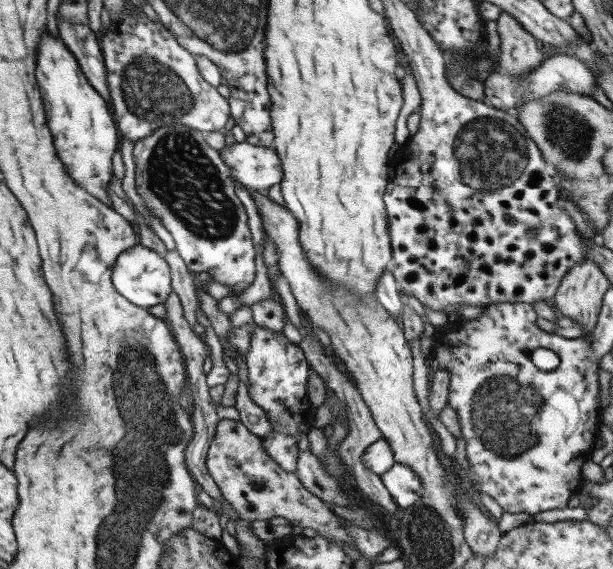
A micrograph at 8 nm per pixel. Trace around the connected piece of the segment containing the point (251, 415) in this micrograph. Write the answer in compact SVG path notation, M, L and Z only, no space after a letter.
M239 382L236 408L240 414L240 421L249 432L263 438L273 431L273 426L271 426L265 410L259 408L255 402L251 402L247 385L242 382Z

